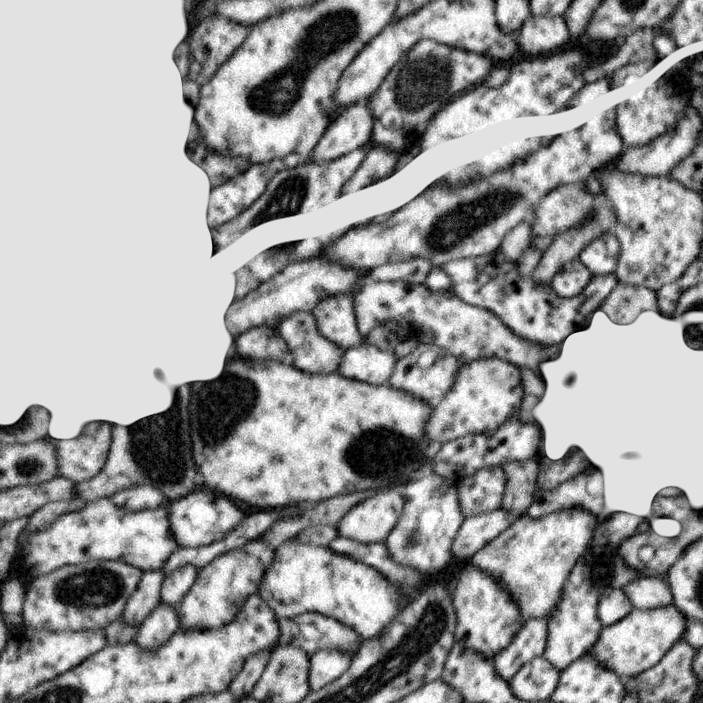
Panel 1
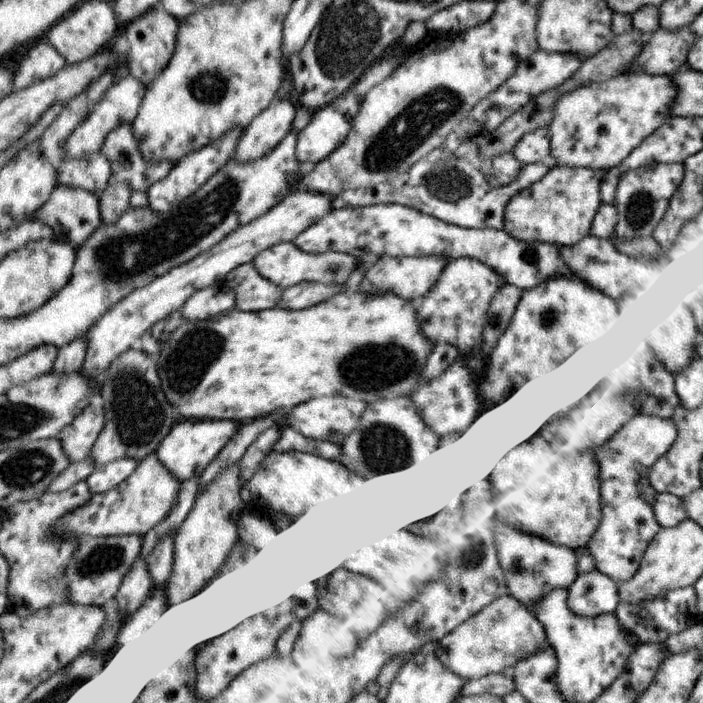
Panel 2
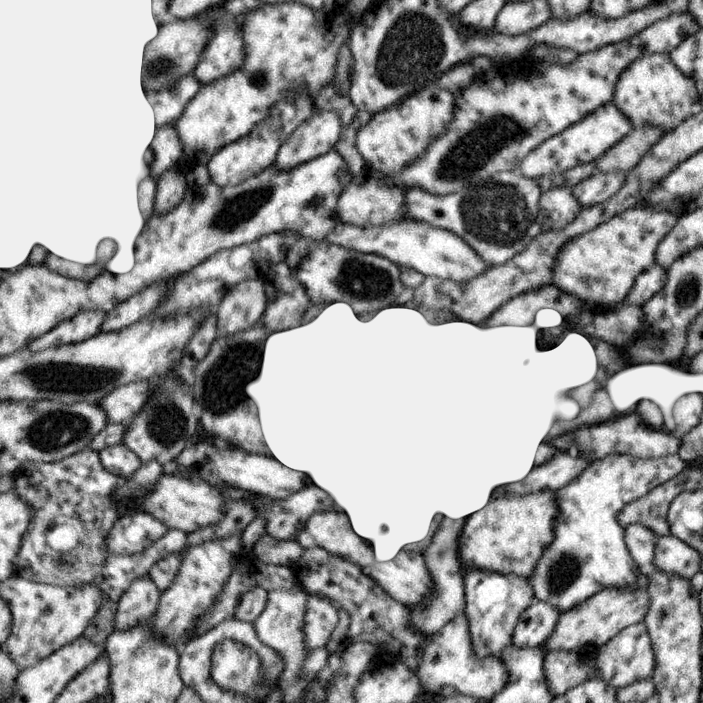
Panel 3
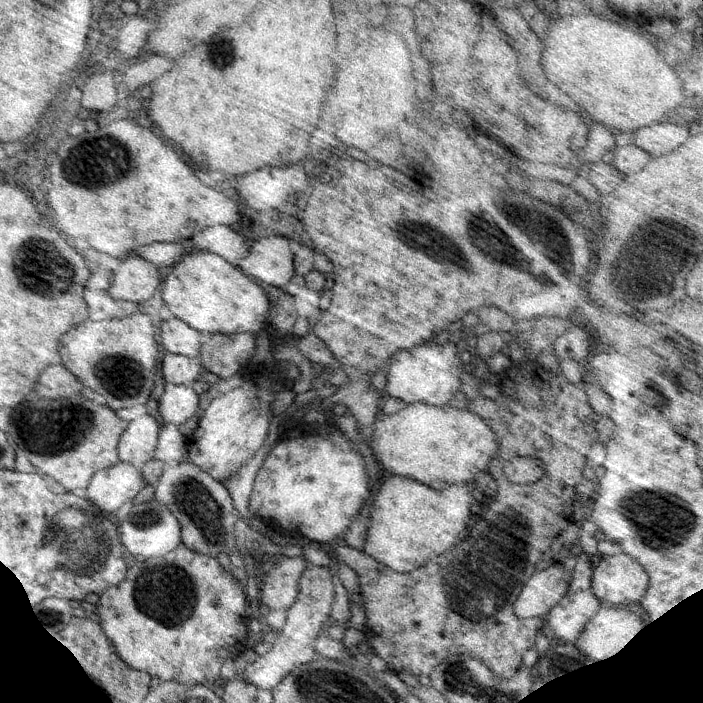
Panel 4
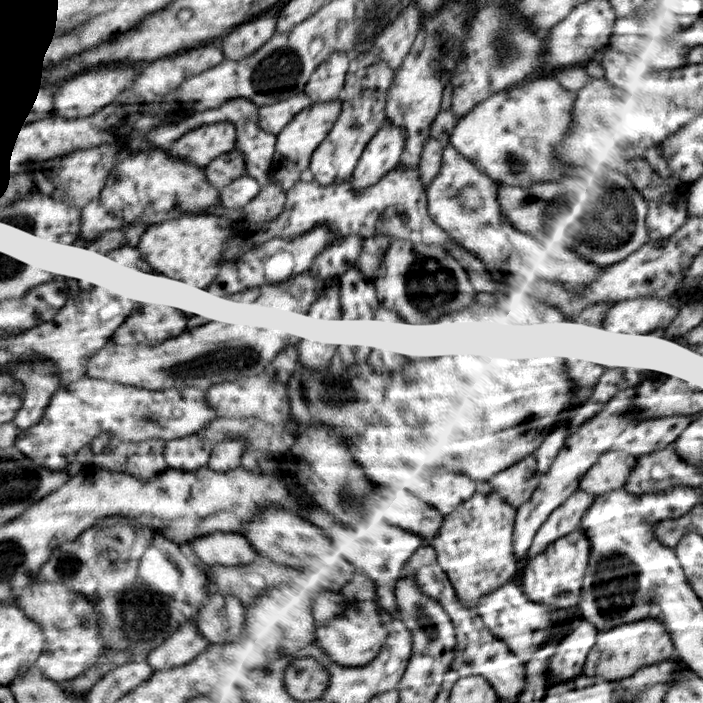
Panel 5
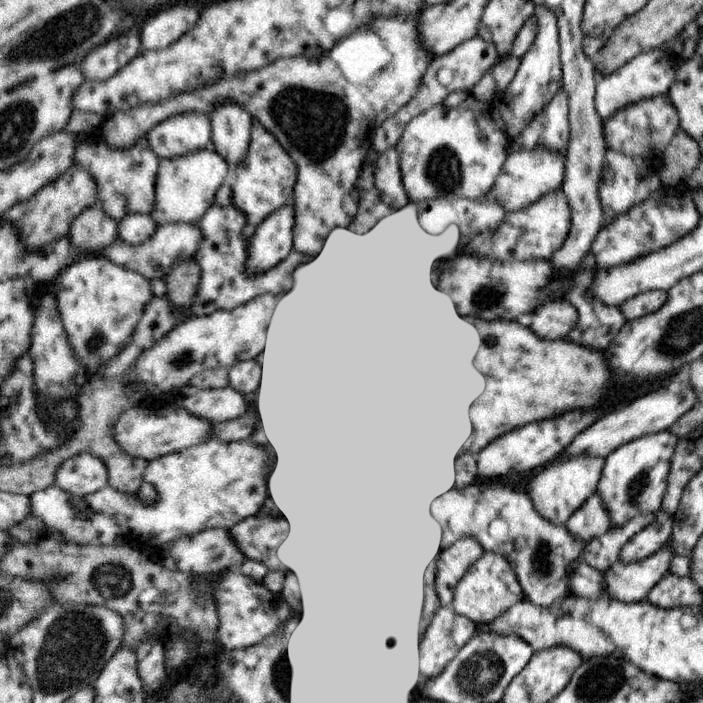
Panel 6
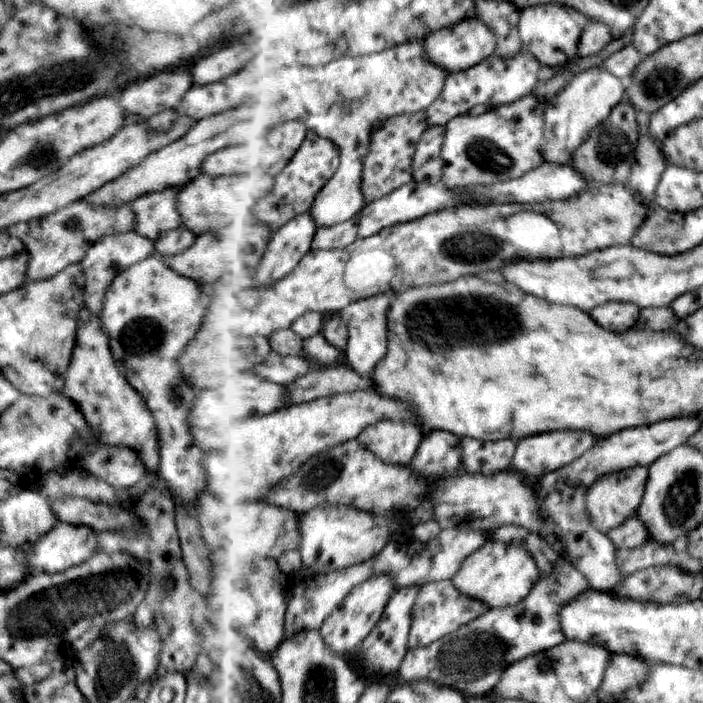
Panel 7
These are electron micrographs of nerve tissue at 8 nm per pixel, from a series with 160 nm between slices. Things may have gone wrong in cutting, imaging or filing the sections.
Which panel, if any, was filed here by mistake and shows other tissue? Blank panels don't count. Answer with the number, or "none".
4

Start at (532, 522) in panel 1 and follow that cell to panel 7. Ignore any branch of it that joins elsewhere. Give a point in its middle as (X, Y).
(498, 574)

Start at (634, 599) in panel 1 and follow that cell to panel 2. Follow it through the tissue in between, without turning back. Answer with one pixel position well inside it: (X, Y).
(702, 506)

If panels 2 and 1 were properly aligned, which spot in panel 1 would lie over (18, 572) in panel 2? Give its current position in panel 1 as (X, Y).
(23, 580)

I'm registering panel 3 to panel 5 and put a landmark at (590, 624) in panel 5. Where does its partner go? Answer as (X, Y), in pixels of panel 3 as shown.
(537, 606)

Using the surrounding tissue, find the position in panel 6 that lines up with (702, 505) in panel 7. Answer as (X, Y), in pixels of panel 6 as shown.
(651, 510)

